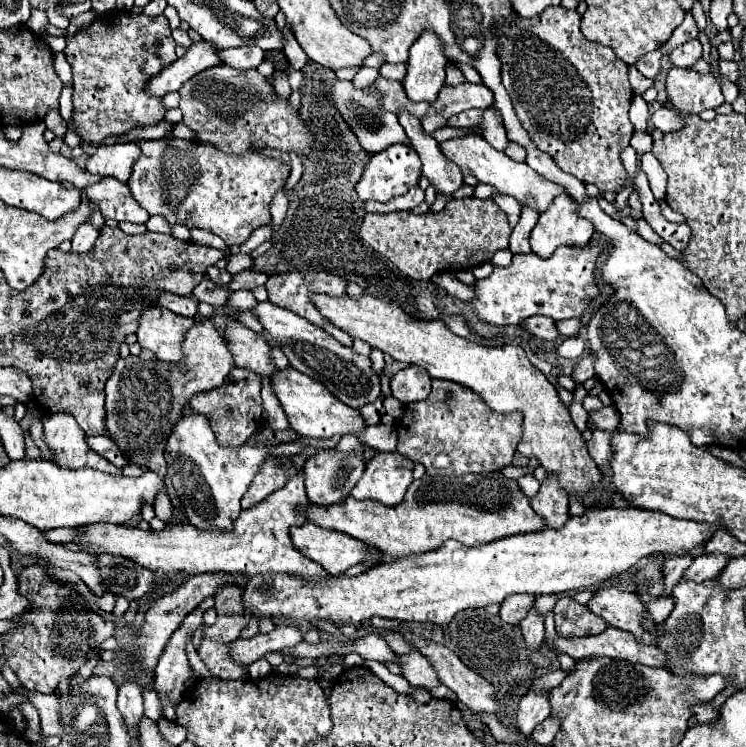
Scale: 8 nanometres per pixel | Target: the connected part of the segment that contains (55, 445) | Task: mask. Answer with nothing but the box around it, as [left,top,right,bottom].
[43,413,121,475]

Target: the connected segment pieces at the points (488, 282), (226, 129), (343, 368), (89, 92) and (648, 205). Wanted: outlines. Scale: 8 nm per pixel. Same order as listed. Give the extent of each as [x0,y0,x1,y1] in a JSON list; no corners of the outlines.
[[469,241,605,325],[179,65,317,155],[227,289,381,409],[65,11,177,143],[495,5,691,251]]

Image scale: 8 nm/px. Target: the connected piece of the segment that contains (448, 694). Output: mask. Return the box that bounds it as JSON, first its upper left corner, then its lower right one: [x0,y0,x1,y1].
[429,685,457,703]

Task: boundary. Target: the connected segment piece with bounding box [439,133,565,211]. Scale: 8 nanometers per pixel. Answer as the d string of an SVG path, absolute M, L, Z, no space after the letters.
M469 133L469 135L463 135L463 137L443 141L443 143L439 143L439 147L441 147L441 151L445 151L447 159L451 159L455 165L459 165L463 175L475 175L481 183L489 183L489 185L497 187L499 193L513 195L521 205L531 205L539 211L545 211L549 207L549 203L555 199L555 195L565 193L565 189L561 185L555 185L555 183L547 181L545 177L537 175L527 163L511 161L505 153L493 149L477 133Z

